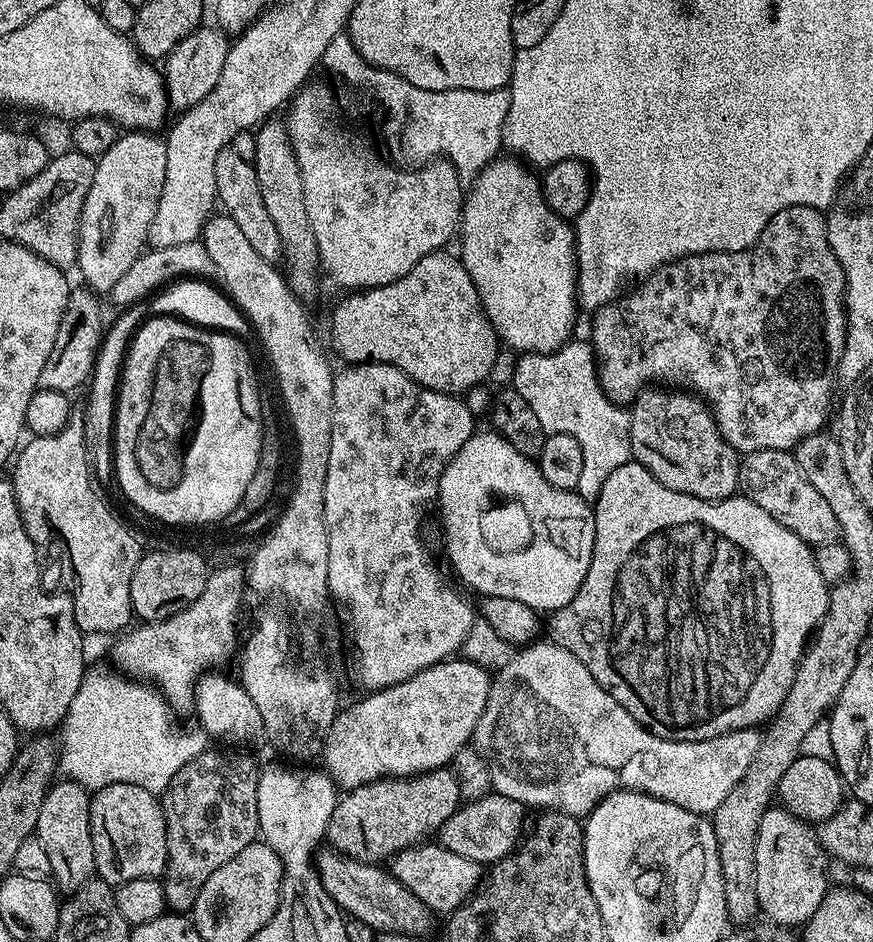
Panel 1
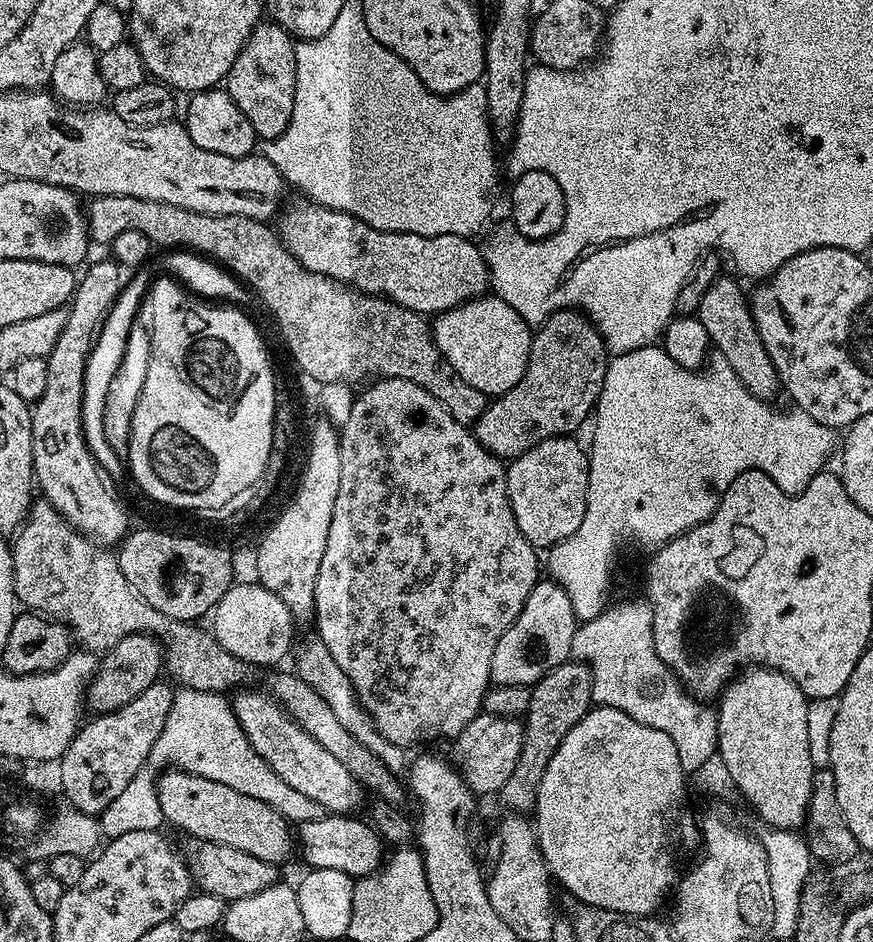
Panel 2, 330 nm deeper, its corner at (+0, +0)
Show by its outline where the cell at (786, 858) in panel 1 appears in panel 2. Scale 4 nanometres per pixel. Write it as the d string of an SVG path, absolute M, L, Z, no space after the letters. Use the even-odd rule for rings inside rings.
M763 666L753 667L743 676L737 675L735 679L729 683L728 687L720 693L718 697L718 705L715 709L716 713L716 746L722 761L726 764L730 778L734 785L735 791L738 790L748 799L748 804L768 823L769 829L791 829L800 830L805 827L807 818L807 806L811 798L811 786L814 773L814 765L810 758L810 741L806 739L806 710L808 709L809 699L804 695L804 691L793 682L788 676L776 671L774 668L765 668Z

